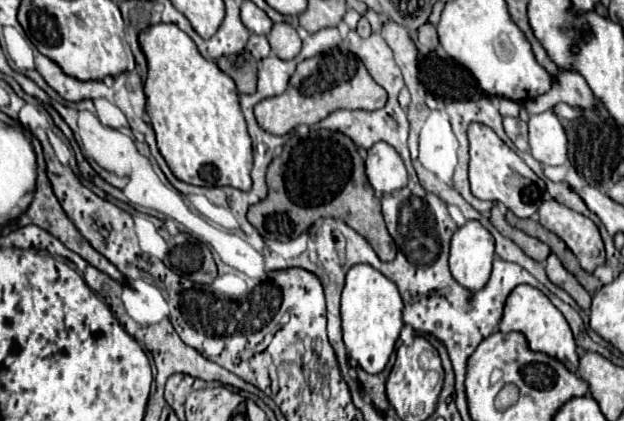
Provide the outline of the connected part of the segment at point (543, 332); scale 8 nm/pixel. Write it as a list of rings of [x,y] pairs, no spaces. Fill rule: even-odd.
[[[521,285],[509,293],[509,299],[505,301],[505,311],[503,311],[503,317],[499,323],[499,331],[523,333],[533,351],[547,353],[547,355],[559,359],[569,371],[577,371],[577,359],[579,357],[575,351],[573,333],[571,333],[565,317],[561,315],[561,311],[539,289],[535,289],[531,285]]]

